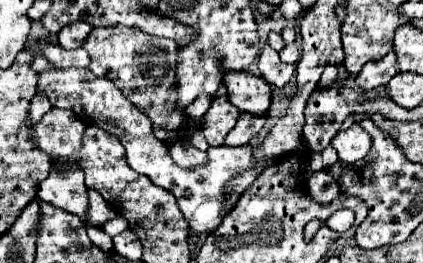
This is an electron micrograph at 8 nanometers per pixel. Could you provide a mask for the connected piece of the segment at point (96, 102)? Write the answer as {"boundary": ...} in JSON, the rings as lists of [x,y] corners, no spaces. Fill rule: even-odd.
{"boundary":[[[70,68],[70,70],[42,70],[38,72],[38,92],[44,92],[52,106],[72,110],[78,118],[88,118],[90,124],[116,134],[116,138],[126,148],[128,166],[136,170],[138,174],[148,176],[156,186],[170,190],[178,202],[178,208],[182,210],[186,222],[196,234],[208,234],[214,232],[220,224],[220,220],[230,214],[230,202],[226,196],[226,184],[236,174],[242,174],[244,170],[252,170],[258,166],[258,160],[252,154],[250,144],[240,148],[226,148],[226,146],[212,146],[208,148],[208,162],[202,166],[196,166],[194,170],[184,170],[176,166],[166,150],[166,144],[160,142],[152,132],[152,122],[138,110],[124,94],[110,82],[108,78],[94,76],[88,68]]]}

